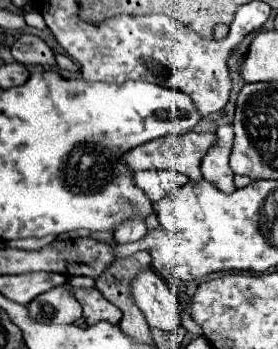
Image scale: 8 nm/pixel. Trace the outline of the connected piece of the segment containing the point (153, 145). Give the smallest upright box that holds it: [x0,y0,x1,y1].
[123,131,217,181]

